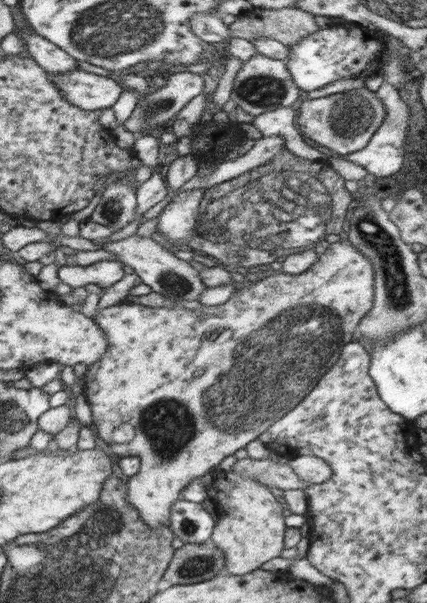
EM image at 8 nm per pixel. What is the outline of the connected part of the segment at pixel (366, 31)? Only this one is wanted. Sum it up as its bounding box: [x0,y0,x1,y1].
[286,26,385,91]

